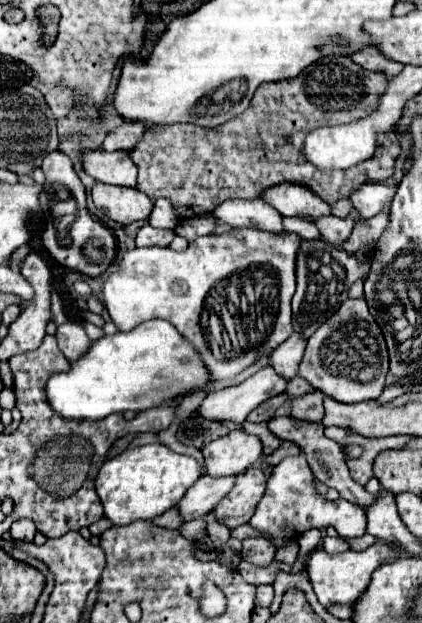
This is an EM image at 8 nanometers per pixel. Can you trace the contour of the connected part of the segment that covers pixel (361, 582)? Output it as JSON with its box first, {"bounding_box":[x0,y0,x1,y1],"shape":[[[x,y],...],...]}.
{"bounding_box":[306,542,396,606],"shape":[[[376,542],[374,546],[370,546],[364,552],[348,550],[348,552],[332,554],[332,556],[328,552],[324,552],[322,548],[316,548],[310,554],[308,562],[306,562],[306,570],[308,570],[308,576],[310,576],[312,588],[314,588],[322,606],[330,606],[330,604],[348,604],[348,606],[352,606],[360,598],[360,594],[368,588],[372,572],[380,564],[392,562],[392,560],[396,560],[396,552],[386,542]]]}

